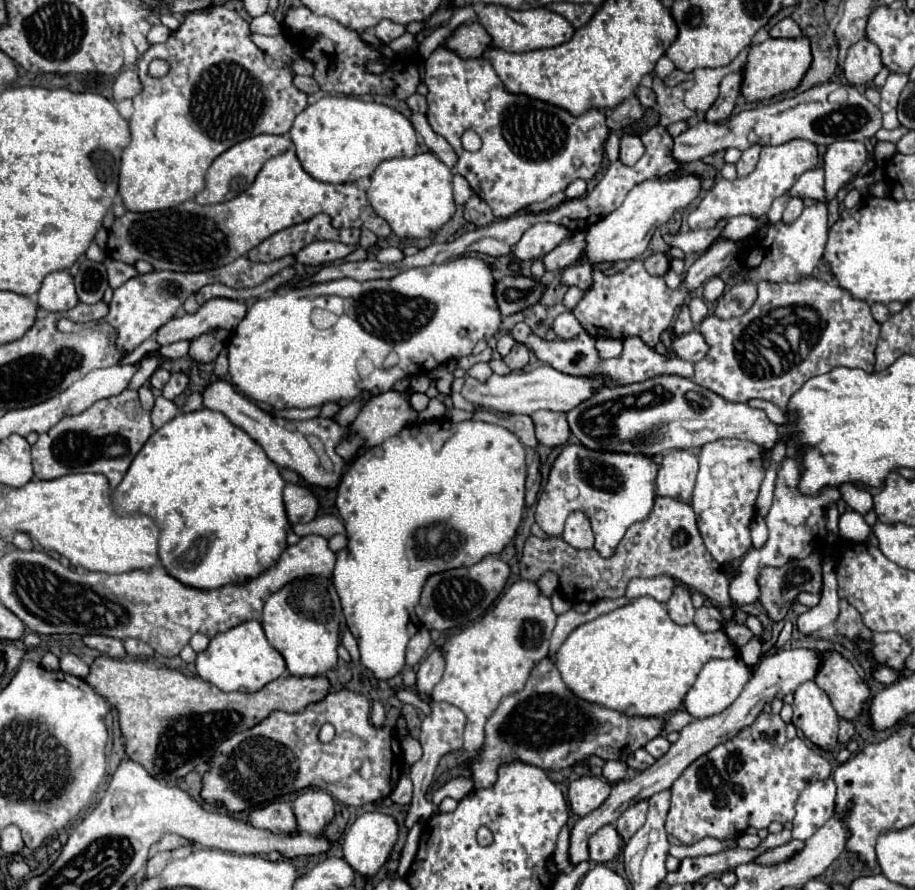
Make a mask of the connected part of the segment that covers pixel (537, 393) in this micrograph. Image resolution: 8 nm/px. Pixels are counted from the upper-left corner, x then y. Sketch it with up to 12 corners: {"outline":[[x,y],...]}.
{"outline":[[551,365],[467,377],[461,395],[499,413],[569,413],[607,381]]}

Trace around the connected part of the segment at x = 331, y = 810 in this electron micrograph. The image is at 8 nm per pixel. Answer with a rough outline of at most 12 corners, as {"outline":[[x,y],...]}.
{"outline":[[306,788],[293,801],[297,829],[319,835],[335,815],[329,793]]}

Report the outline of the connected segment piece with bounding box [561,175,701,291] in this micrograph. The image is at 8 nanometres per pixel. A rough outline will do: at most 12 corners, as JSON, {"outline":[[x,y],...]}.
{"outline":[[691,175],[635,185],[591,225],[561,285],[591,287],[599,263],[641,257],[701,191]]}

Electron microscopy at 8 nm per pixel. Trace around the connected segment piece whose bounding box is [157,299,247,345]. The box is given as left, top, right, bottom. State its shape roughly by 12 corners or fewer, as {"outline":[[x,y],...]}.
{"outline":[[209,299],[195,315],[181,313],[157,331],[157,343],[235,329],[247,305]]}

